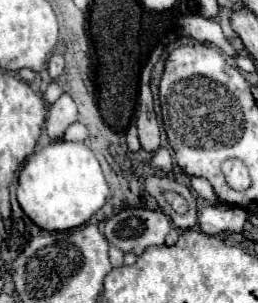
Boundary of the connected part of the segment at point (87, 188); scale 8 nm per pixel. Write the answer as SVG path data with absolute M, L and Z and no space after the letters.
M53 141L37 149L19 173L17 201L25 215L45 231L67 231L87 223L107 203L107 197L109 187L99 161L85 143Z

